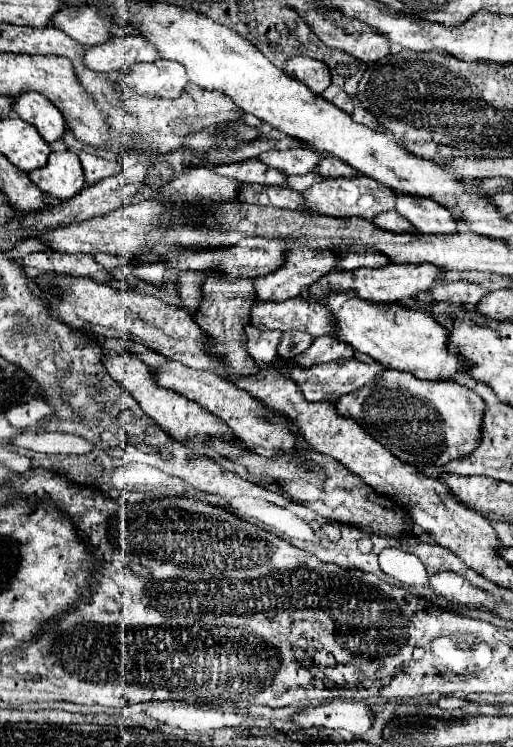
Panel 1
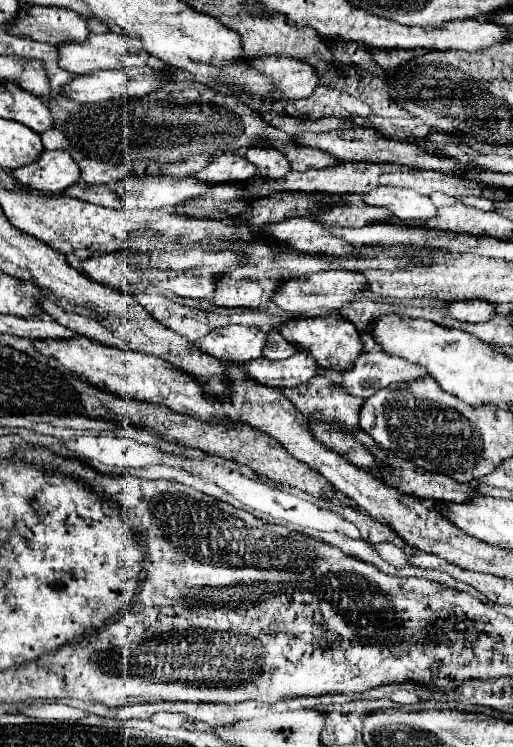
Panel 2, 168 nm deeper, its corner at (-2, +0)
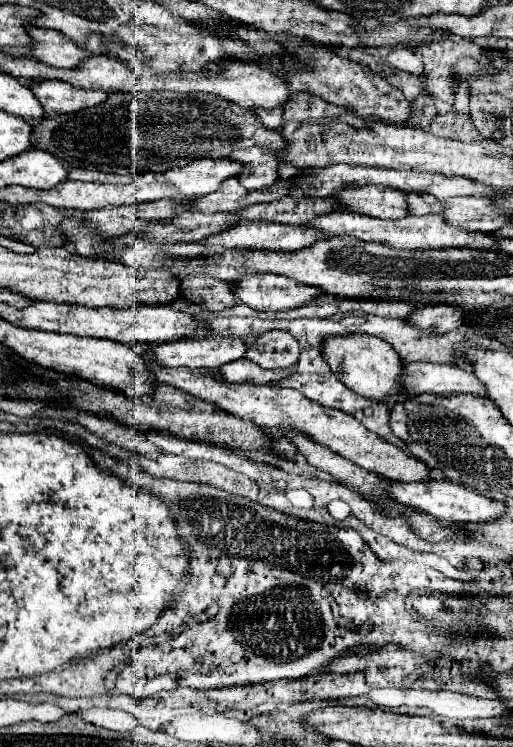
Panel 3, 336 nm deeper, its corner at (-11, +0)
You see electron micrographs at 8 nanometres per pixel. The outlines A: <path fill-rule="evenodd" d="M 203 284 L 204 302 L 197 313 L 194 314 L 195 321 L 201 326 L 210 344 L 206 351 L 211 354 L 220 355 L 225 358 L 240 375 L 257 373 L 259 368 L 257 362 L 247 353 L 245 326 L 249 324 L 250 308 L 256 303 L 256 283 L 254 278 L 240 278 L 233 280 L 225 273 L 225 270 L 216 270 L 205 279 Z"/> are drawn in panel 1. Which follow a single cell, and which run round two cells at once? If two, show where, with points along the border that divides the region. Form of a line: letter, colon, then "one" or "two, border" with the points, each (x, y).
A: one

